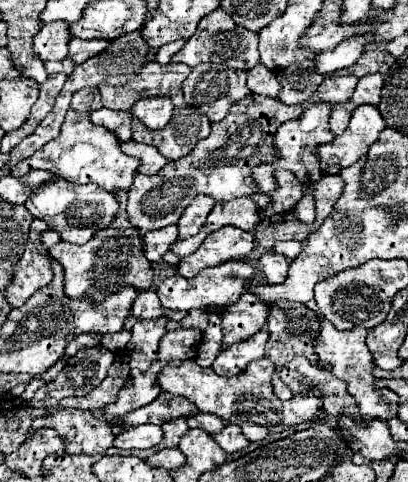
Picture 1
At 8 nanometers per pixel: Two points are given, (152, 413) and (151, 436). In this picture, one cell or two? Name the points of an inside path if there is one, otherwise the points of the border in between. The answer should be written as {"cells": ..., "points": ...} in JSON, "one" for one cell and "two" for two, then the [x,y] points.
{"cells":"two","points":[[128,427],[142,426],[145,424],[161,426]]}

